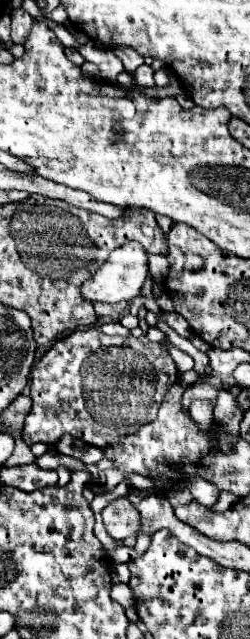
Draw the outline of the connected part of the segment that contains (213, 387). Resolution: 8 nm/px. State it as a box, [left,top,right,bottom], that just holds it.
[183,377,221,409]

